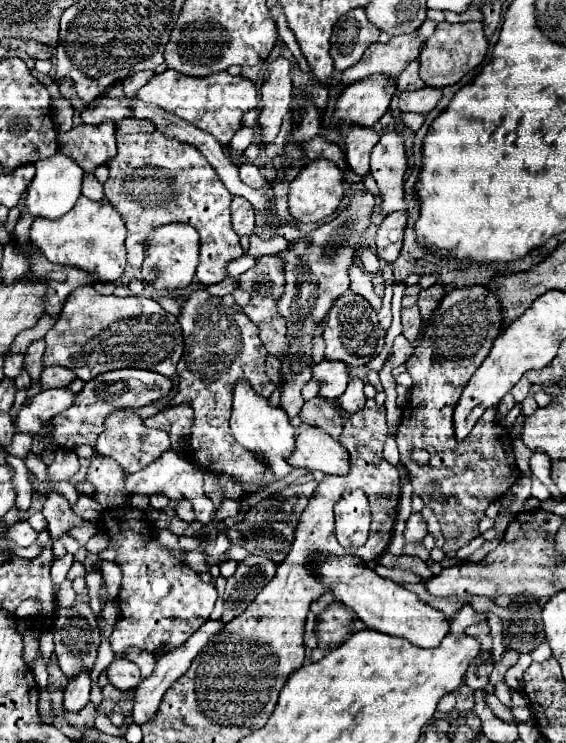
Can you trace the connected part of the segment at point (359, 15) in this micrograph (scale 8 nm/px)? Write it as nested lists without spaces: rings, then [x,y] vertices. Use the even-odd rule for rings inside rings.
[[[355,8],[347,12],[347,16],[341,16],[333,28],[331,34],[331,58],[335,62],[337,70],[345,70],[363,56],[363,52],[377,42],[379,28],[375,28],[365,8]]]

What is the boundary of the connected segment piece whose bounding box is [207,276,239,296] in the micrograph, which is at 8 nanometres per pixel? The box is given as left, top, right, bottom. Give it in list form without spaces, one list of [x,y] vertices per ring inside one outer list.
[[[227,276],[223,282],[219,282],[219,284],[211,284],[211,286],[207,286],[207,288],[209,288],[211,294],[227,296],[227,294],[231,294],[237,286],[239,286],[239,278],[229,278],[229,276]]]

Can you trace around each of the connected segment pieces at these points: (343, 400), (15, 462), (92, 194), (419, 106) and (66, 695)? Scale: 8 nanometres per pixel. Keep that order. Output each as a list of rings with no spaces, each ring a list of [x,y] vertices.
[[[351,376],[351,384],[347,386],[345,394],[339,396],[339,406],[341,406],[345,412],[353,414],[353,412],[359,412],[359,410],[363,408],[363,404],[365,404],[363,382],[361,382],[361,378]]]
[[[7,456],[7,462],[15,468],[15,478],[13,478],[13,484],[17,488],[17,510],[19,512],[27,512],[29,506],[31,506],[31,496],[33,496],[33,488],[29,486],[29,470],[23,462],[23,458],[17,458],[17,456]]]
[[[85,174],[82,182],[82,195],[93,200],[100,201],[104,198],[103,184],[93,176],[93,174]]]
[[[421,88],[421,90],[407,90],[399,94],[399,108],[401,112],[419,112],[427,114],[431,112],[441,100],[439,88]]]
[[[81,672],[77,678],[69,680],[65,692],[63,692],[63,710],[65,712],[79,712],[89,702],[89,690],[91,690],[91,678],[89,672]]]

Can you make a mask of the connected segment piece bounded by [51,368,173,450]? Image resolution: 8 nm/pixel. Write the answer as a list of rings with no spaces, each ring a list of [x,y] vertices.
[[[123,368],[123,370],[113,370],[113,372],[103,374],[103,376],[97,376],[95,380],[85,382],[85,388],[75,396],[75,402],[69,410],[61,412],[59,416],[55,416],[51,420],[51,424],[55,428],[53,436],[63,450],[75,450],[81,444],[95,446],[99,432],[103,432],[105,418],[113,410],[121,410],[121,408],[135,410],[135,408],[147,406],[147,404],[157,402],[163,396],[167,396],[171,392],[171,388],[173,388],[171,378],[159,376],[157,372],[139,370],[139,368]]]

